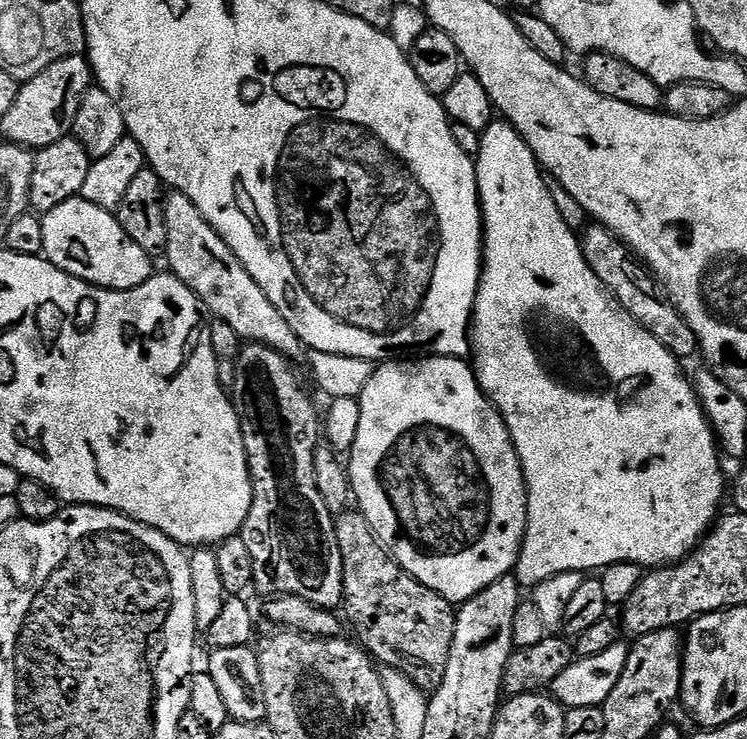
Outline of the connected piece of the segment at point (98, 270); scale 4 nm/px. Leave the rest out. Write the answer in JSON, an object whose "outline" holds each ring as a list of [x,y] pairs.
{"outline":[[[77,198],[70,202],[62,202],[62,206],[54,206],[54,210],[43,213],[42,219],[43,255],[67,276],[85,280],[86,283],[94,284],[98,288],[113,288],[116,292],[125,292],[142,286],[153,276],[153,257],[146,250],[142,250],[142,246],[138,246],[138,242],[134,242],[134,238],[130,238],[126,230],[122,230],[113,213]]]}

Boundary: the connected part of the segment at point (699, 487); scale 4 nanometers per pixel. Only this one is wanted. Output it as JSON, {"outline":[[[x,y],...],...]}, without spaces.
{"outline":[[[493,122],[485,132],[480,133],[480,149],[474,157],[474,163],[484,226],[484,258],[470,321],[470,360],[481,390],[506,422],[506,430],[510,430],[510,438],[516,447],[524,480],[528,484],[528,525],[524,531],[524,547],[520,550],[514,569],[517,582],[521,589],[531,590],[551,576],[563,572],[584,572],[584,564],[607,566],[630,562],[651,570],[683,560],[696,549],[696,545],[704,539],[717,519],[716,507],[723,496],[725,499],[726,480],[724,484],[724,476],[720,473],[722,456],[718,451],[716,436],[712,433],[712,425],[700,407],[700,401],[696,399],[696,390],[689,377],[680,373],[681,361],[670,350],[666,350],[666,346],[662,346],[658,338],[649,334],[629,312],[624,311],[624,307],[598,282],[594,270],[590,270],[586,262],[577,233],[575,236],[571,226],[564,221],[564,216],[548,189],[549,181],[542,175],[540,163],[534,158],[530,146],[526,146],[526,142],[520,137],[518,130],[514,130],[507,122]]]}

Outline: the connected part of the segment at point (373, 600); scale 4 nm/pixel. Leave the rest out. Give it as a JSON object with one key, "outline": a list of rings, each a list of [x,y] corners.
{"outline":[[[345,510],[335,517],[338,550],[342,550],[344,599],[342,612],[356,631],[355,639],[373,660],[389,668],[397,668],[419,686],[425,694],[435,692],[446,674],[446,658],[450,658],[450,642],[454,642],[456,614],[452,601],[422,586],[391,556],[372,533],[370,522],[359,510]]]}

